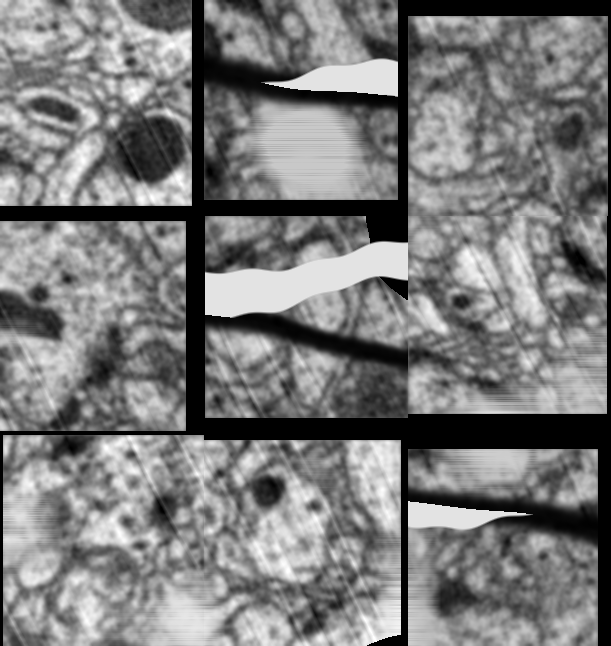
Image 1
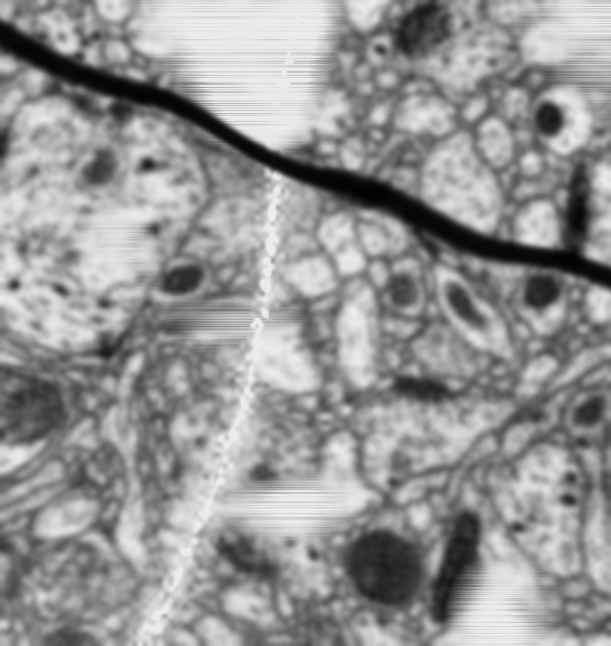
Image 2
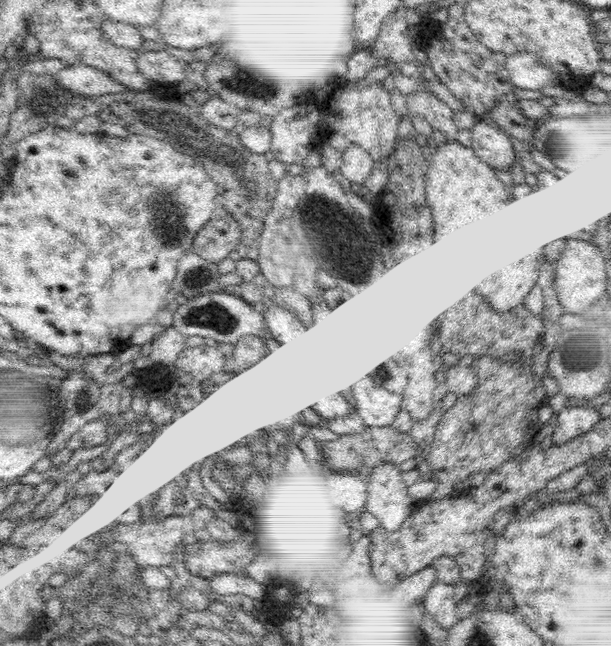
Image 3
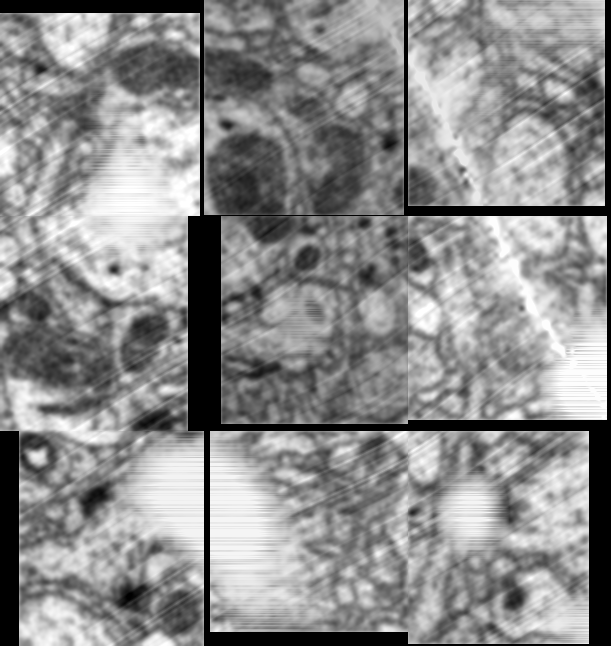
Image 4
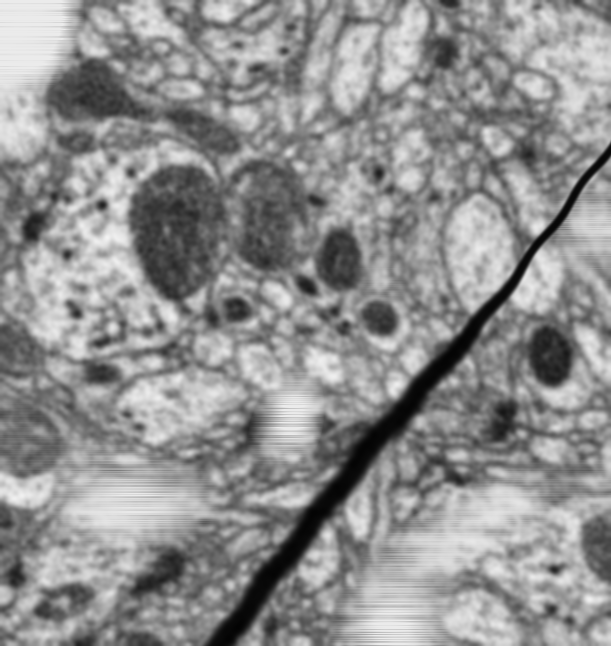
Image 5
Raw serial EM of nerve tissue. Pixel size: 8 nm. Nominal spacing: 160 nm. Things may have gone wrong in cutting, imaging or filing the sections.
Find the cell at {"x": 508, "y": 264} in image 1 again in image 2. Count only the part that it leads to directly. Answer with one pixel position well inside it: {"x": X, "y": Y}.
{"x": 358, "y": 317}

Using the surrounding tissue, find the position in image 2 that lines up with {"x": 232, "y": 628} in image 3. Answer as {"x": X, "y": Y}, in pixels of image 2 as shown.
{"x": 210, "y": 557}

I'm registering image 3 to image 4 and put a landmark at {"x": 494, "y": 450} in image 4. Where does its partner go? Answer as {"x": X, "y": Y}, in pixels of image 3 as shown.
{"x": 455, "y": 515}

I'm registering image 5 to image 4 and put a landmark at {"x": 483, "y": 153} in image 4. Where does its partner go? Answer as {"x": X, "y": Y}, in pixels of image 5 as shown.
{"x": 438, "y": 223}

